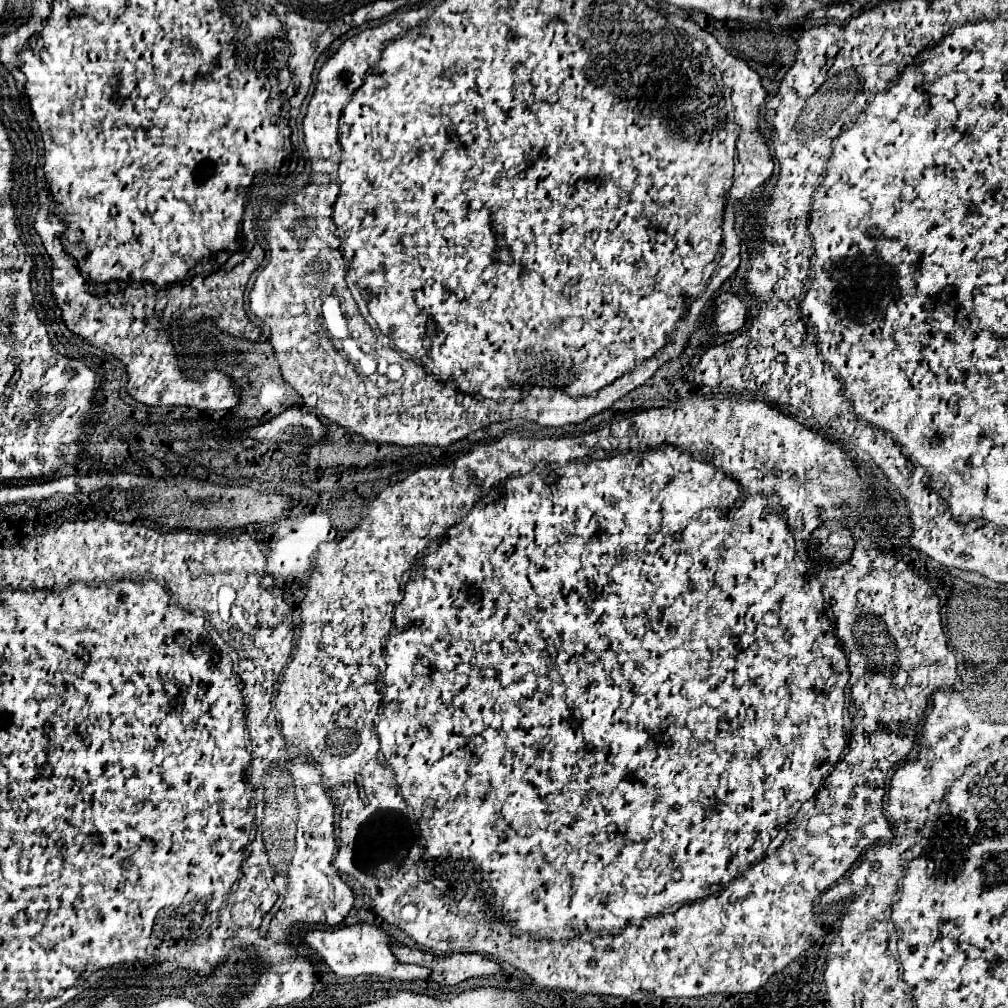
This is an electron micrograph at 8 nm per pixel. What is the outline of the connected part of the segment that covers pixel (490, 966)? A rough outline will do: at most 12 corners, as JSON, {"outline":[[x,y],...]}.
{"outline":[[397,946],[397,958],[433,970],[439,986],[491,976],[499,964],[481,954],[437,958]]}

